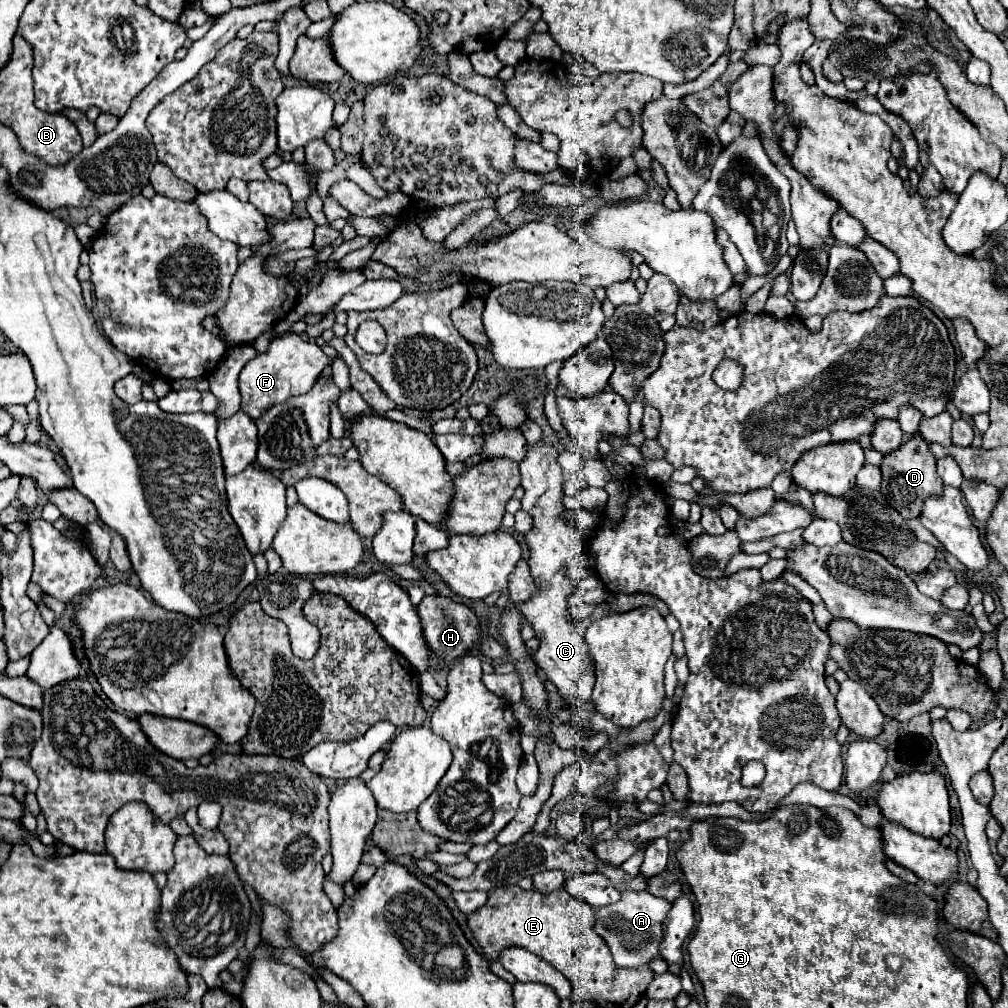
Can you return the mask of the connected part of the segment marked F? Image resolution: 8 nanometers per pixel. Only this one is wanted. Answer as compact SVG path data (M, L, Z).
M288 332L282 338L274 338L268 350L250 360L250 364L240 372L240 394L242 394L240 410L254 420L260 418L260 414L272 408L274 404L286 402L290 396L308 392L314 380L324 370L324 366L330 362L332 360L320 350L316 342L302 340L294 332Z

